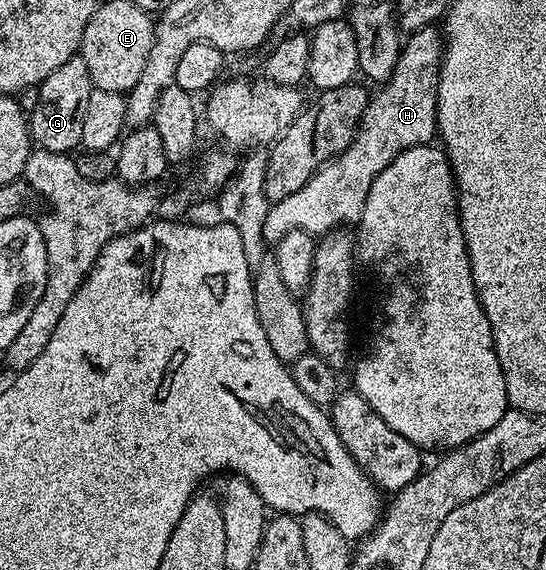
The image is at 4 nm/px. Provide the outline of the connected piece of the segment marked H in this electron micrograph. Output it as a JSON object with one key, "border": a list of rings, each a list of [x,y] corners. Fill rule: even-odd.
{"border":[[[437,27],[421,28],[419,32],[411,32],[405,37],[402,53],[392,72],[392,78],[381,85],[370,98],[370,104],[364,110],[362,121],[358,123],[358,133],[354,141],[336,157],[336,162],[327,162],[314,173],[296,194],[288,194],[288,198],[273,201],[267,210],[264,220],[263,238],[266,242],[277,242],[292,230],[299,228],[318,238],[323,234],[353,225],[362,217],[364,202],[368,198],[368,190],[372,190],[372,182],[376,182],[376,174],[392,162],[404,150],[412,146],[426,146],[435,139],[438,130],[438,79],[442,69],[444,40]]]}

